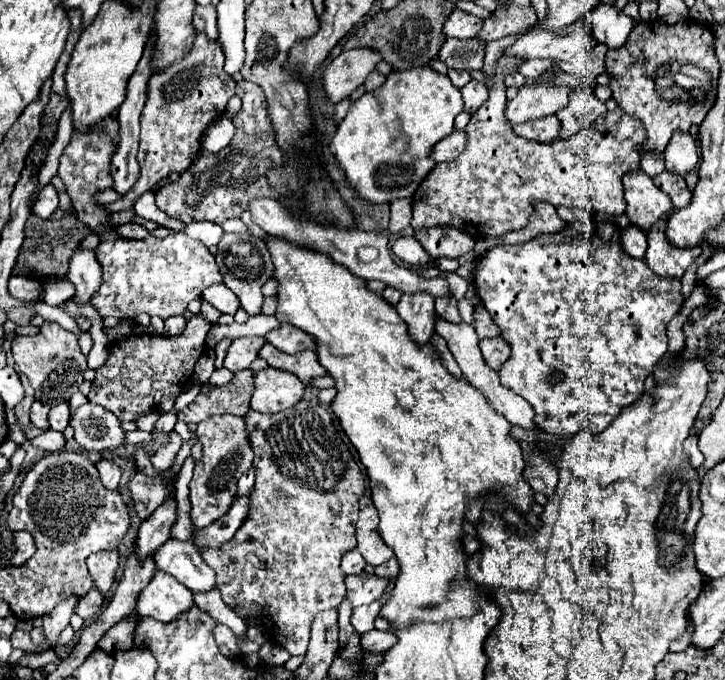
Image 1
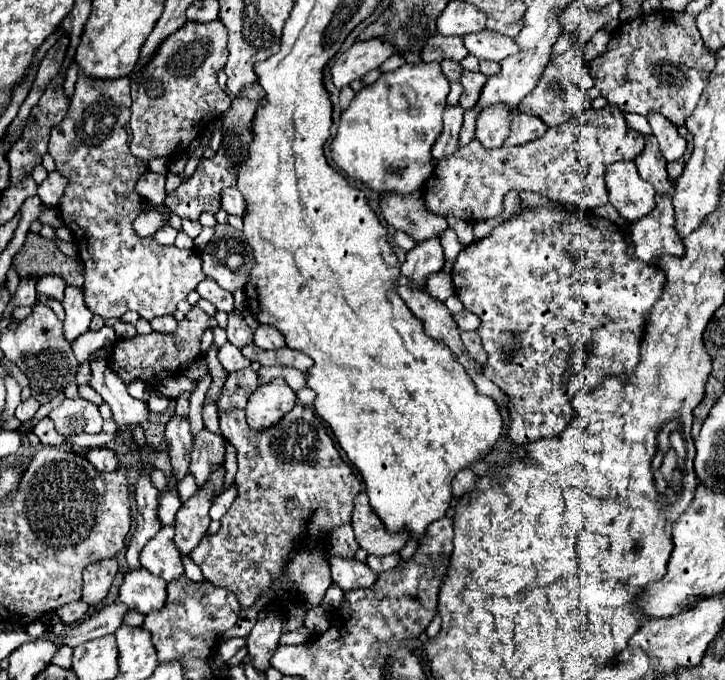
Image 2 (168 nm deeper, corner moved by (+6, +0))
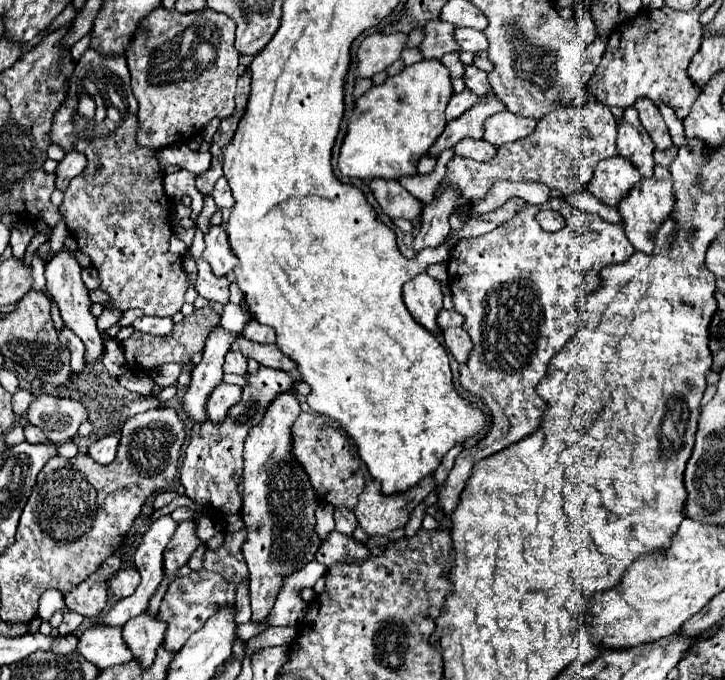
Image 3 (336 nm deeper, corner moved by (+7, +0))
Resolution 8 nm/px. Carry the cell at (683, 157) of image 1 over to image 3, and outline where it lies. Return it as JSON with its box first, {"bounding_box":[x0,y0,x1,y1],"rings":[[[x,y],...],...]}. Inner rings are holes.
{"bounding_box":[633,98,673,150],"rings":[[[639,98],[635,104],[633,104],[639,112],[639,120],[643,124],[643,128],[649,132],[651,140],[655,142],[655,146],[659,150],[667,150],[673,142],[671,142],[671,136],[669,136],[669,130],[657,110],[657,106],[649,100],[649,98]]]}

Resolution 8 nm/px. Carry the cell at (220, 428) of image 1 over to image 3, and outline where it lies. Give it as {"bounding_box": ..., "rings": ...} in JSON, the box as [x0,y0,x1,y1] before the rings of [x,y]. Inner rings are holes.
{"bounding_box":[163,520,199,580],"rings":[[[193,520],[181,522],[171,538],[171,542],[165,548],[163,554],[163,570],[165,578],[173,580],[177,570],[189,562],[191,554],[195,552],[195,546],[199,546],[199,538],[195,536],[195,524]]]}

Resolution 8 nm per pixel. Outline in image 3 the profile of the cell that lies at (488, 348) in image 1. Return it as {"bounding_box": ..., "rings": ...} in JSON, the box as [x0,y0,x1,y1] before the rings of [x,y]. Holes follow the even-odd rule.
{"bounding_box":[443,328,471,364],"rings":[[[445,328],[443,330],[443,340],[447,350],[453,354],[453,358],[463,364],[467,362],[469,354],[471,354],[471,338],[467,336],[467,332],[463,328]]]}

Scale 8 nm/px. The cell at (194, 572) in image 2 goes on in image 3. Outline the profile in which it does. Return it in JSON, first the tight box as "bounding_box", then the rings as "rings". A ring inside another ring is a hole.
{"bounding_box":[189,542,207,570],"rings":[[[201,542],[199,548],[193,552],[193,556],[189,560],[189,568],[191,570],[201,570],[203,568],[203,554],[205,554],[205,550],[207,550],[207,546],[205,546],[205,542]]]}

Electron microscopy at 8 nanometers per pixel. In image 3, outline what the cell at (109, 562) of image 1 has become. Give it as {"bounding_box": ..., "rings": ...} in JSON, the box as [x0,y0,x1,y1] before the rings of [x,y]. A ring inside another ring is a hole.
{"bounding_box":[65,556,121,618],"rings":[[[109,556],[91,578],[79,584],[75,590],[65,594],[65,606],[71,612],[83,614],[85,618],[95,618],[107,608],[107,584],[105,580],[121,568],[119,556]]]}

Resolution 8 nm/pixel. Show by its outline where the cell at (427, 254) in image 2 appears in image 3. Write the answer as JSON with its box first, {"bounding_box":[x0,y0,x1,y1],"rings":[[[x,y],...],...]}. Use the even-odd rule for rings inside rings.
{"bounding_box":[413,186,459,252],"rings":[[[443,186],[443,190],[437,188],[433,202],[423,208],[423,224],[413,244],[415,252],[429,246],[439,246],[447,240],[447,234],[451,230],[449,216],[457,206],[457,198],[459,190],[455,186]]]}

